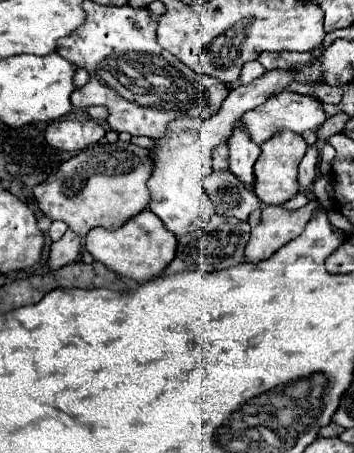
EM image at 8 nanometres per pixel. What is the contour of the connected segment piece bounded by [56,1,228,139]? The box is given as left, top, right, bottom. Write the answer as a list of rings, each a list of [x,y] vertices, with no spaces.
[[[94,1],[82,3],[88,19],[74,35],[68,35],[58,43],[58,55],[72,61],[78,69],[86,69],[90,75],[90,81],[80,89],[72,93],[72,105],[74,107],[90,107],[90,105],[104,105],[110,109],[110,117],[106,119],[110,127],[118,133],[126,131],[130,135],[146,135],[152,139],[158,139],[164,135],[166,125],[172,119],[180,117],[200,117],[206,119],[214,115],[222,101],[228,95],[228,89],[212,77],[198,75],[184,63],[180,63],[172,53],[164,51],[156,41],[156,21],[150,17],[148,9],[134,9],[128,5],[122,7],[106,7],[98,5]]]

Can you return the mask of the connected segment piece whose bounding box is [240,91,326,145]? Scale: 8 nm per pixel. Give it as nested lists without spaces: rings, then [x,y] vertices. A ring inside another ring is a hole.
[[[280,91],[280,93],[274,93],[270,99],[266,99],[266,103],[262,103],[260,107],[246,111],[240,119],[240,125],[248,131],[250,139],[254,139],[254,143],[260,145],[266,139],[270,139],[276,131],[290,129],[290,131],[296,131],[296,133],[304,133],[306,129],[320,127],[324,121],[326,121],[326,115],[322,111],[320,101],[316,101],[308,95],[298,95],[298,93],[292,93],[292,91]]]

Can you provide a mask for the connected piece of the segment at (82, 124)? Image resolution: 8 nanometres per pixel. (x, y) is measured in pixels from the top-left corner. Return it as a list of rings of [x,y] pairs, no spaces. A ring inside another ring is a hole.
[[[58,119],[46,127],[44,139],[58,151],[82,151],[98,143],[104,133],[94,119]]]

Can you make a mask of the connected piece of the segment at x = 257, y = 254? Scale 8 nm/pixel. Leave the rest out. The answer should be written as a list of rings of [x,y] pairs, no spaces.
[[[310,201],[298,211],[288,211],[284,207],[272,205],[264,207],[262,221],[252,229],[252,237],[246,247],[246,263],[264,261],[270,255],[274,255],[280,247],[284,247],[288,241],[296,239],[304,231],[304,225],[308,223],[316,207],[316,201]]]

